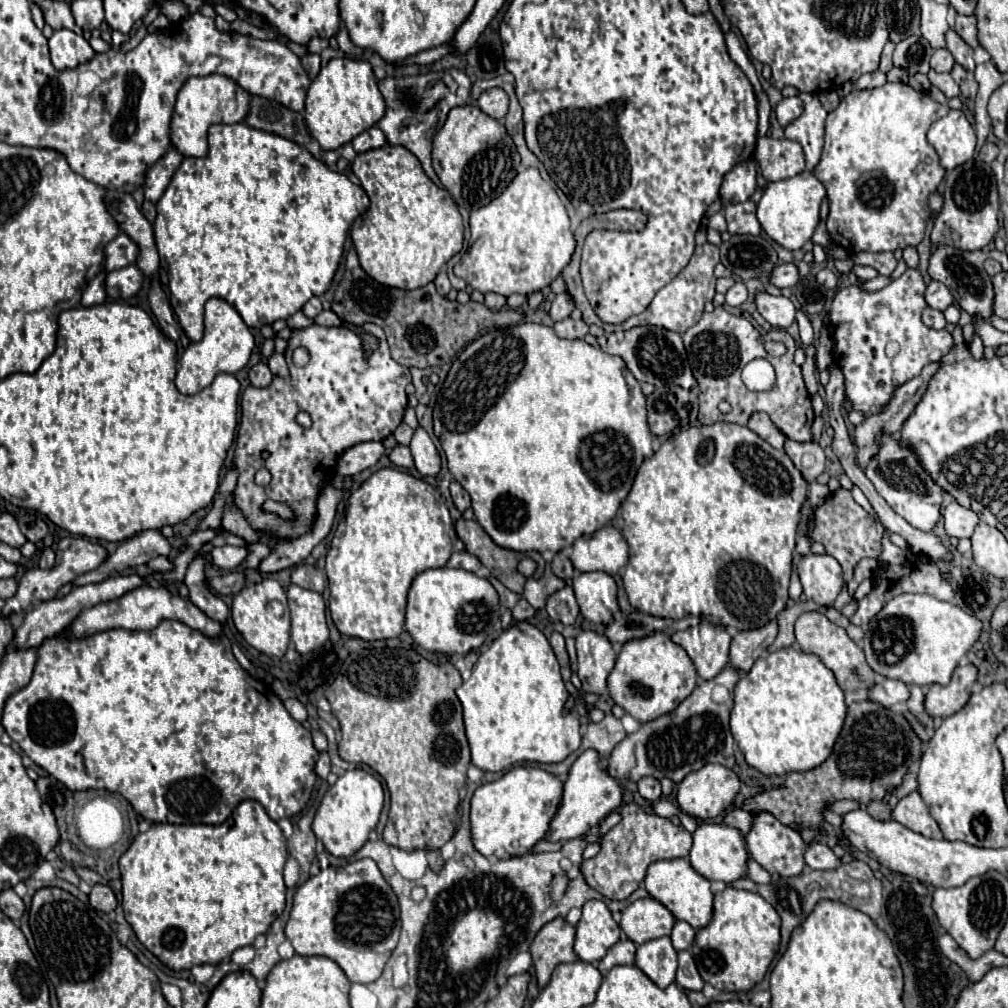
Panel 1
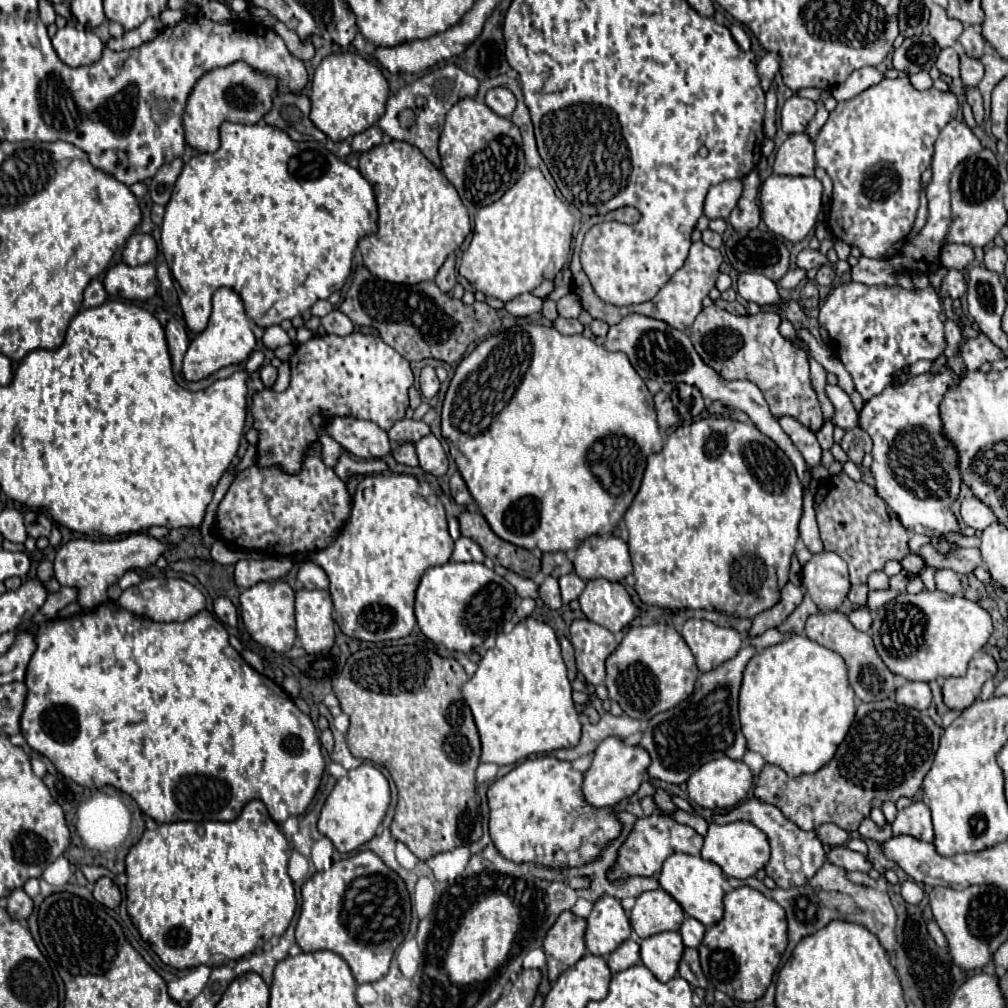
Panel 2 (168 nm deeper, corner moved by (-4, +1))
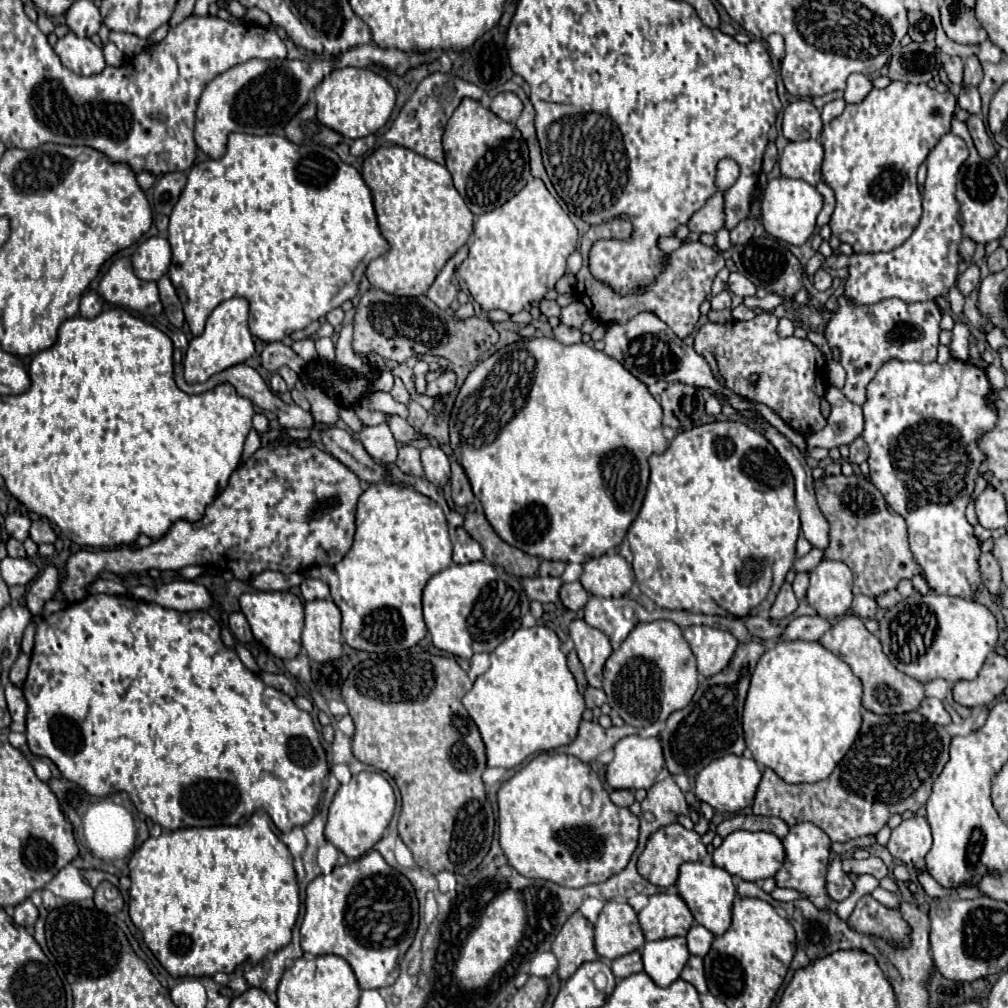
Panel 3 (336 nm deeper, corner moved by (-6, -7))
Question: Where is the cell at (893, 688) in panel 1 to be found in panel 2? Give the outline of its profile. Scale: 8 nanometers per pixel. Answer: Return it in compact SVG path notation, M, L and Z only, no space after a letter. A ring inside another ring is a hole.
M908 681L908 683L904 683L904 685L900 685L896 689L896 701L900 705L926 711L930 707L930 703L932 703L932 691L930 691L928 683Z

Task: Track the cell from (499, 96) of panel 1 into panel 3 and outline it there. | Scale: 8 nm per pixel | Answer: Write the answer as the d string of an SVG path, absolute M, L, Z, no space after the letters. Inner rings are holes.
M498 93L498 95L492 99L490 111L492 111L494 115L498 115L502 121L514 123L514 121L520 117L522 101L520 101L514 93Z

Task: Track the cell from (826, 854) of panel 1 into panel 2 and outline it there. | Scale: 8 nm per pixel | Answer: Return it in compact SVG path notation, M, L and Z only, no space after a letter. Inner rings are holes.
M846 845L834 847L828 853L828 861L834 863L834 865L840 865L846 871L864 871L864 873L868 873L872 869L872 863L868 861L866 855L856 853L856 851L850 851Z

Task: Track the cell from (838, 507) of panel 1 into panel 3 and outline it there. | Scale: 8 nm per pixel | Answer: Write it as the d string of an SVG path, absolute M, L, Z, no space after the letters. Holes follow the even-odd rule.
M858 475L822 477L814 483L818 507L830 525L830 543L824 549L826 559L844 561L854 575L854 593L876 597L888 589L896 589L900 579L922 575L910 545L904 519L894 513L882 493Z

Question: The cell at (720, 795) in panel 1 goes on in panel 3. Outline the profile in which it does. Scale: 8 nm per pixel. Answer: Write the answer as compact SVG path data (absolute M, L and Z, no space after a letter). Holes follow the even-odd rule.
M720 757L716 761L712 761L712 765L704 767L698 777L696 777L696 799L702 803L708 803L712 809L720 811L720 813L736 813L744 807L748 807L754 799L756 787L760 783L760 767L756 765L754 759L746 759L746 757Z

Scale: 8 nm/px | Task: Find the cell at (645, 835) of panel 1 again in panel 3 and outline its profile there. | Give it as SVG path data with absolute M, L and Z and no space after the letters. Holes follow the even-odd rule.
M670 823L666 827L660 827L656 833L652 833L646 841L644 851L638 857L638 873L658 887L670 887L676 883L678 867L686 861L704 861L706 859L706 845L702 843L702 837L696 831L684 829L680 823Z

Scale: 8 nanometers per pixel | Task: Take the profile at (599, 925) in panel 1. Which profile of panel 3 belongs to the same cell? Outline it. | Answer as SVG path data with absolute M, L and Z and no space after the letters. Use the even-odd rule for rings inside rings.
M606 901L594 923L596 953L606 959L616 959L638 951L644 941L636 911L626 901Z

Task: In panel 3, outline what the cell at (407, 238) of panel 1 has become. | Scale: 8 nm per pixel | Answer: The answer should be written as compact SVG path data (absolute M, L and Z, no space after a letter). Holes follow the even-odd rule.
M398 145L376 149L364 159L362 177L372 191L380 231L390 243L390 251L370 261L368 281L398 297L424 295L446 261L472 235L474 215L454 189L448 169L410 149Z

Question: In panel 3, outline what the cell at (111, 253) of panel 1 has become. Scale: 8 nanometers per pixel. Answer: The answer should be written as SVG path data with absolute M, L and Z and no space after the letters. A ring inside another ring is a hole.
M150 237L132 255L134 273L144 281L158 281L170 267L170 245L162 237Z

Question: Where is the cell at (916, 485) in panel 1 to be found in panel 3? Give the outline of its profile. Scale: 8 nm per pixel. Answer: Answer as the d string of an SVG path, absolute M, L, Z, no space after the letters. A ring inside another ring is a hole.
M950 359L946 365L888 361L870 381L868 401L862 405L862 437L870 447L870 481L884 495L886 503L904 517L912 555L922 565L924 579L928 581L930 589L940 595L970 597L980 585L980 547L972 525L964 517L964 511L974 489L974 479L978 477L984 461L984 453L980 453L976 447L976 439L996 423L996 411L986 403L988 393L990 383L984 369L960 359Z

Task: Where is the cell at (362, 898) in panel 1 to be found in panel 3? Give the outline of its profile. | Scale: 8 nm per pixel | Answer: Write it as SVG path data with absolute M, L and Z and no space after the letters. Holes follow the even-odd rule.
M368 851L342 867L334 867L330 875L318 875L306 889L306 915L300 927L302 949L312 955L338 955L346 959L358 979L360 989L388 987L398 977L398 959L410 947L418 929L418 899L410 881L392 869L378 851Z

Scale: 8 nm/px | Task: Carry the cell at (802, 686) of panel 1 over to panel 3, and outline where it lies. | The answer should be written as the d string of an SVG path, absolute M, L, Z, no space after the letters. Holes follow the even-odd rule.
M778 641L760 657L744 705L742 727L754 761L770 767L786 783L816 783L828 779L858 735L862 723L860 697L860 679L818 641Z

